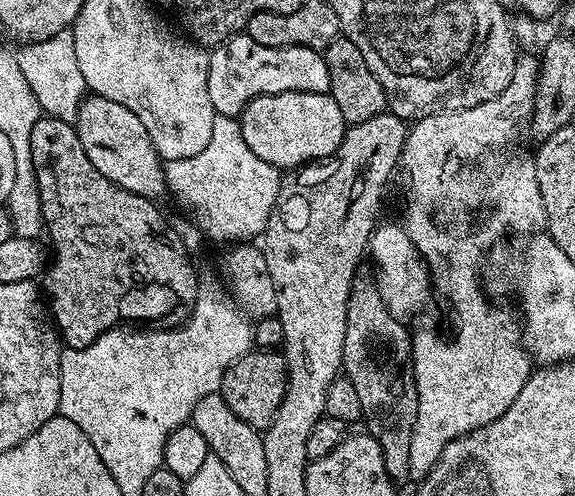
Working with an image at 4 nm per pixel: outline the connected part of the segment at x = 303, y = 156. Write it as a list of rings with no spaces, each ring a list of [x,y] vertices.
[[[306,91],[255,97],[242,107],[239,122],[247,149],[251,149],[255,157],[282,169],[296,169],[306,163],[328,159],[339,149],[347,130],[343,113],[339,113],[339,105],[335,105],[329,94]]]

